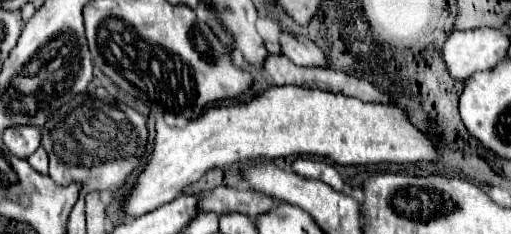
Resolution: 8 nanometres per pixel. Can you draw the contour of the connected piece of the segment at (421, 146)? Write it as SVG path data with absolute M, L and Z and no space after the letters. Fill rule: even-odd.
M270 87L250 103L214 107L182 127L156 121L154 149L132 191L122 201L126 217L140 217L170 203L184 187L196 183L208 169L248 159L278 159L288 155L322 155L340 165L416 163L434 159L430 139L406 123L398 107L362 103L346 95L330 95L306 87Z

